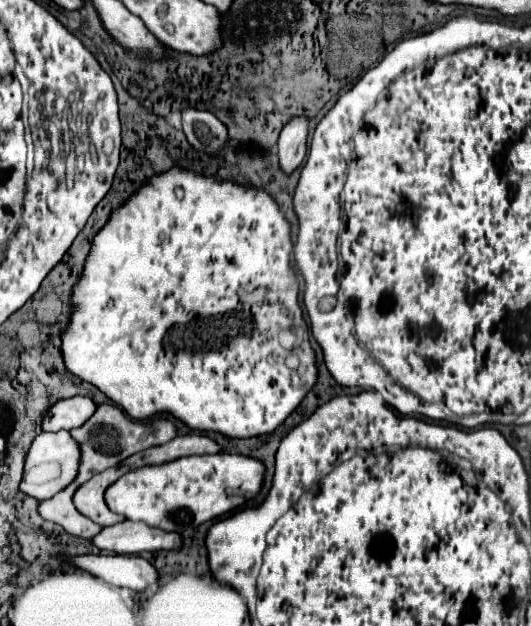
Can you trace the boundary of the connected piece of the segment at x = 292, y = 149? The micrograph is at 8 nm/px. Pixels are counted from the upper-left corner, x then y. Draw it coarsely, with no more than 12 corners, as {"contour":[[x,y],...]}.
{"contour":[[293,118],[279,136],[279,166],[301,166],[307,118]]}

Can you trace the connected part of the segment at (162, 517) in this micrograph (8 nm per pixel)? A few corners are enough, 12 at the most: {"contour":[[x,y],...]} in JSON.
{"contour":[[185,456],[127,472],[113,512],[183,532],[253,500],[265,464]]}

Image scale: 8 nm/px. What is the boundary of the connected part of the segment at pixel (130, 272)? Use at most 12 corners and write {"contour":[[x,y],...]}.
{"contour":[[155,176],[61,350],[135,420],[273,432],[317,380],[289,222]]}

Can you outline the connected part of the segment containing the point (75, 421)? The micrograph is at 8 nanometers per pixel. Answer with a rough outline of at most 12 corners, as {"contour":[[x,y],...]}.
{"contour":[[75,396],[53,404],[45,432],[73,430],[97,410],[91,398]]}

